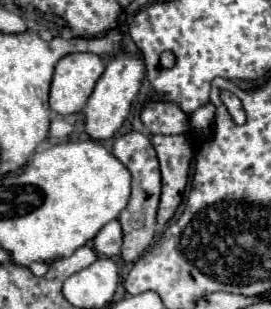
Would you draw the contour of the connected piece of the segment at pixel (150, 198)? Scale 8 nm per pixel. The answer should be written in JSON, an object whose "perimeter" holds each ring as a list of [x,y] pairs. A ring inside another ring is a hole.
{"perimeter":[[[129,132],[125,136],[119,136],[113,144],[111,150],[133,174],[133,192],[131,192],[131,202],[129,206],[121,212],[119,222],[123,226],[123,248],[121,256],[125,262],[135,262],[145,248],[153,242],[155,236],[155,218],[157,218],[157,206],[159,206],[159,196],[161,196],[161,172],[159,172],[159,162],[153,144],[149,142],[147,136],[141,132]]]}

